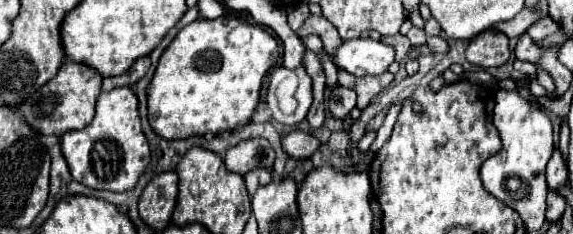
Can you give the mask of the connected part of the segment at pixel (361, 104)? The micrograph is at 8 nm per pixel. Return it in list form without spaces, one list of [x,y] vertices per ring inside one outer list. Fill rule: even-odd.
[[[339,70],[339,86],[353,88],[357,92],[357,108],[363,110],[383,88],[387,88],[393,82],[393,74],[385,72],[381,76],[363,76],[357,78],[345,70]]]

